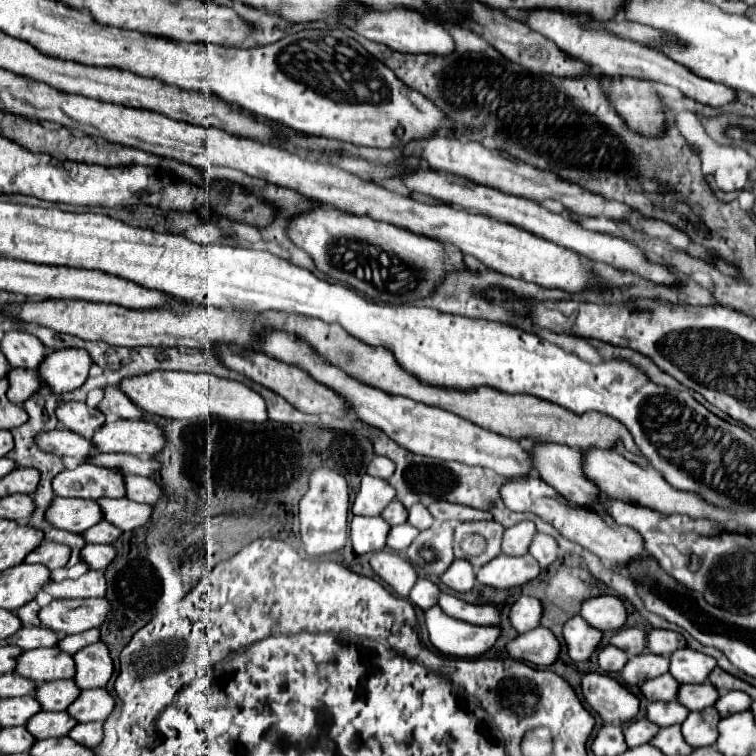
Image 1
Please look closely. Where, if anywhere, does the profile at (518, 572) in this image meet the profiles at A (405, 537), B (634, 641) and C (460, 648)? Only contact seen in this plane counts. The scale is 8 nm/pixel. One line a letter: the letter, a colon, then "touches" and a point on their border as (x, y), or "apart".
A: apart
B: apart
C: apart

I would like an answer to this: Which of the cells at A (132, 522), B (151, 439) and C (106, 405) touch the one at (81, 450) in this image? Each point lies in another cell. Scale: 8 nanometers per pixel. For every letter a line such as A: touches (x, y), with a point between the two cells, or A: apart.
A: apart
B: touches (94, 444)
C: apart

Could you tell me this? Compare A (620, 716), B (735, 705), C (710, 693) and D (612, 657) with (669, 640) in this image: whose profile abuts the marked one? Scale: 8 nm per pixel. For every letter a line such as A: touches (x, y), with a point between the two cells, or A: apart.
A: apart
B: apart
C: apart
D: apart

